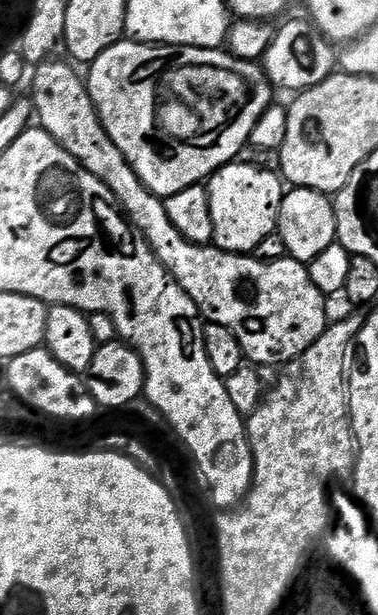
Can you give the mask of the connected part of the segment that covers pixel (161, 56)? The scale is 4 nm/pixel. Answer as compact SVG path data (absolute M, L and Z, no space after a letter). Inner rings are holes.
M122 41L111 45L111 49L99 53L99 57L94 63L88 64L87 71L89 71L89 75L87 74L89 96L111 141L115 141L115 145L119 145L123 157L127 157L131 169L135 169L139 181L143 181L143 185L152 195L157 195L164 200L170 199L175 193L183 193L183 189L191 189L204 184L218 169L234 162L240 156L242 149L249 146L251 129L255 129L255 121L259 121L259 117L263 117L266 109L274 106L275 103L275 99L273 99L275 88L270 83L265 68L260 62L252 59L240 59L229 54L228 50L215 47L166 47L152 43Z

